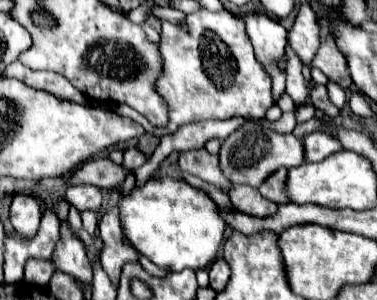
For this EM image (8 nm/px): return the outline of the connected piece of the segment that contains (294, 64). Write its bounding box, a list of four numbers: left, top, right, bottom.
[285,48,309,104]

